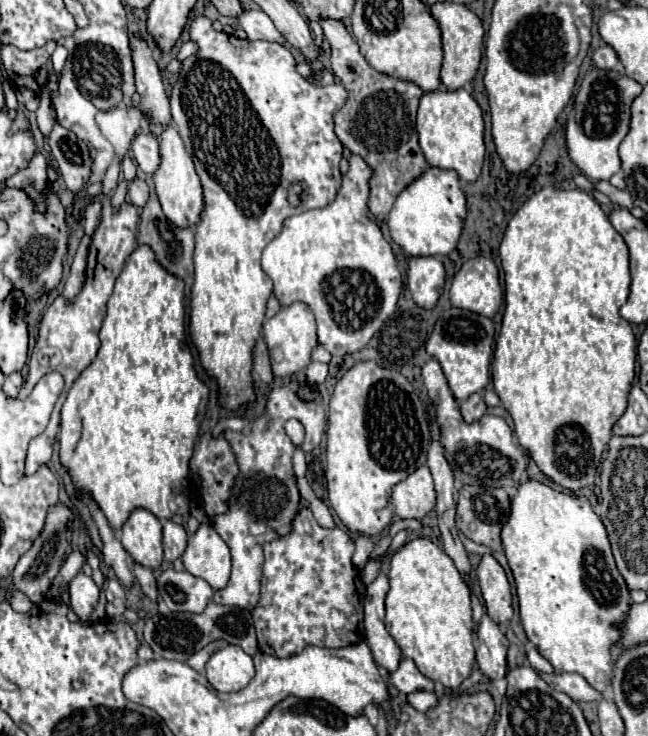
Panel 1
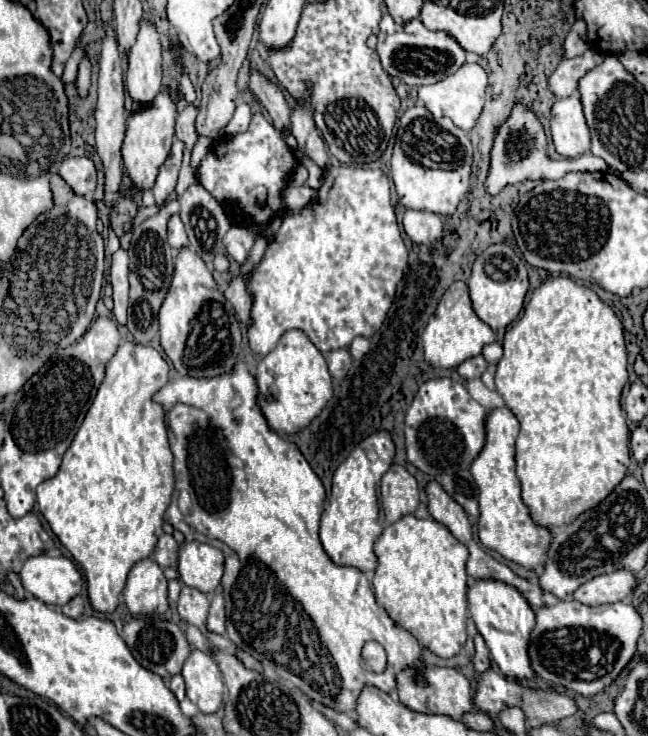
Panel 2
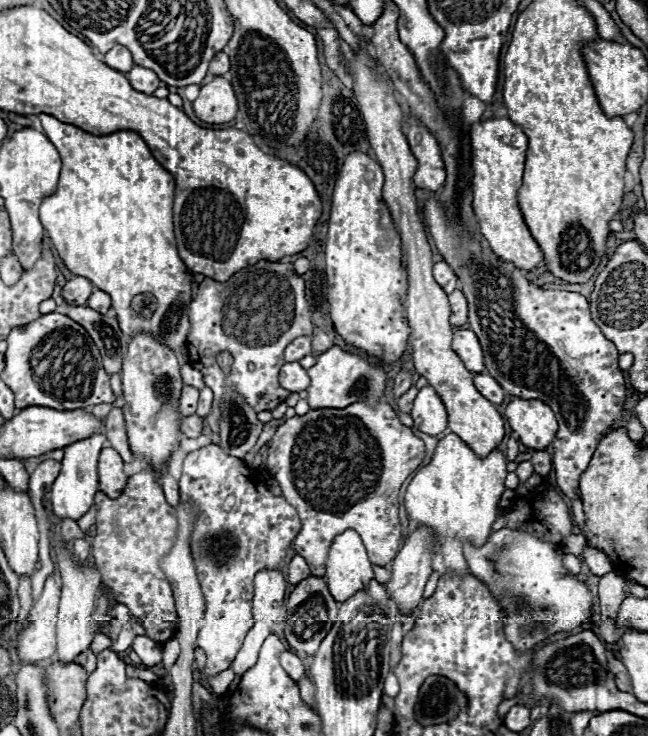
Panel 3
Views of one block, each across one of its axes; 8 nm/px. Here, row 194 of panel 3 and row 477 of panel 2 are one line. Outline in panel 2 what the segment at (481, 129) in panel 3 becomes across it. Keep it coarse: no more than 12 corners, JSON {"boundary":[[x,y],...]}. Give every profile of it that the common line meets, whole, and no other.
{"boundary":[[486,418],[472,462],[478,538],[504,560],[542,570],[552,532],[522,502],[514,462],[520,424]]}

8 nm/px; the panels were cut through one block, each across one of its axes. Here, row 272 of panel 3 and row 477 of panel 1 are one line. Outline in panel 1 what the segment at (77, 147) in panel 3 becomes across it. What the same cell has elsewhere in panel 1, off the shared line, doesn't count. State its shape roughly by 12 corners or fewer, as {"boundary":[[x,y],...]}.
{"boundary":[[126,258],[60,460],[110,526],[190,511],[184,282]]}

